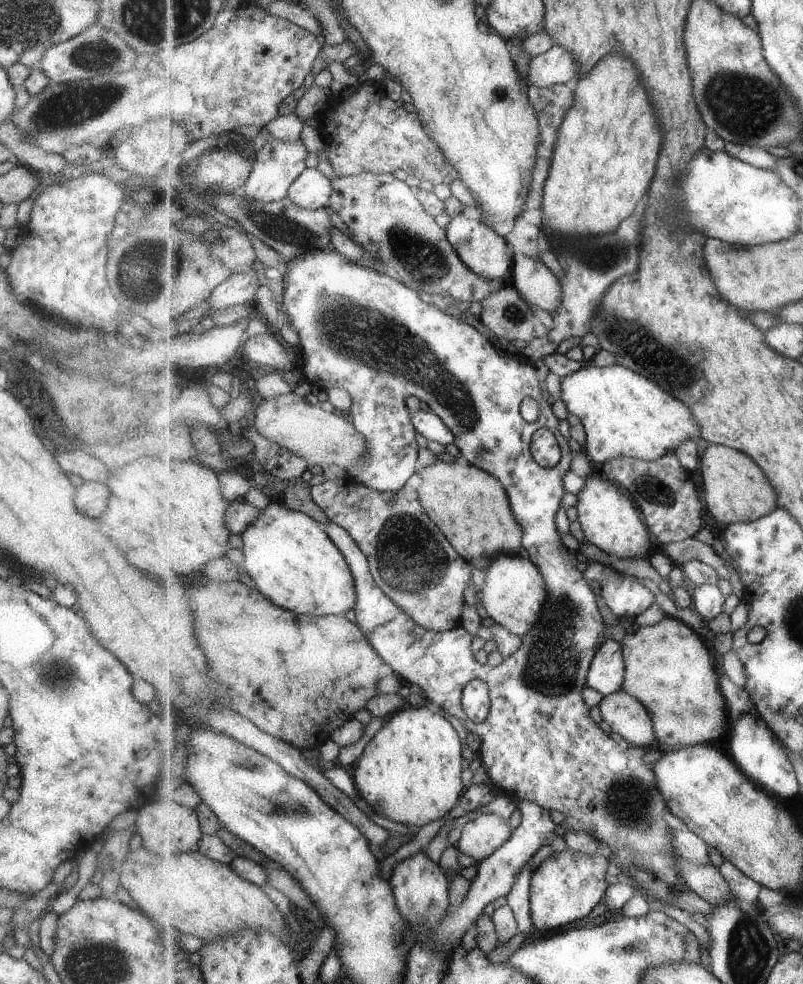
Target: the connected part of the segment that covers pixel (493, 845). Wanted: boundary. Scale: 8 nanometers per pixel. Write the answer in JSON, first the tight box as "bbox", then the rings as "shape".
{"bbox":[457,813,513,864],"shape":[[[483,813],[465,824],[457,847],[461,853],[473,857],[479,864],[509,842],[513,833],[508,818],[497,813]]]}

